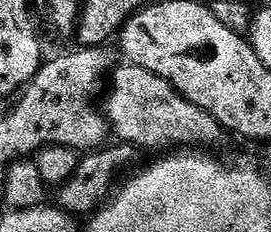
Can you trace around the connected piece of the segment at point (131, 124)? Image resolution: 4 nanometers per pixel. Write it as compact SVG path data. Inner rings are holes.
M124 63L121 69L120 66L113 68L107 85L108 94L104 97L102 112L111 136L116 137L117 142L140 151L184 151L189 147L204 147L200 145L220 145L226 138L226 131L209 113L202 111L202 107L194 107L194 103L176 93L170 83L158 79L158 75L146 71L141 65Z

